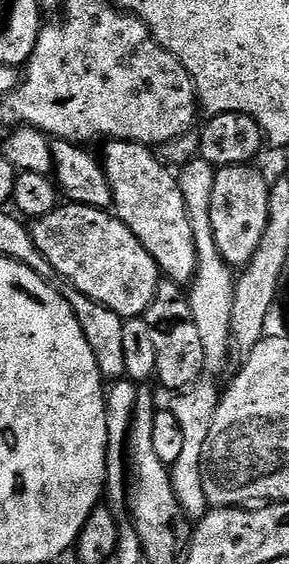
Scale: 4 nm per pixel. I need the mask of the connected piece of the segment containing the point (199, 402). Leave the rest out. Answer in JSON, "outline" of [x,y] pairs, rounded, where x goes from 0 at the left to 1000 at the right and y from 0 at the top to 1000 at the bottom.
{"outline":[[[682,677],[661,688],[619,697],[588,716],[588,729],[630,748],[637,789],[616,816],[588,826],[595,860],[633,904],[668,924],[692,922],[720,906],[723,890],[699,869],[699,791],[713,791],[713,777],[727,771],[727,748],[740,748],[747,722],[761,716],[765,690],[734,681]]]}

